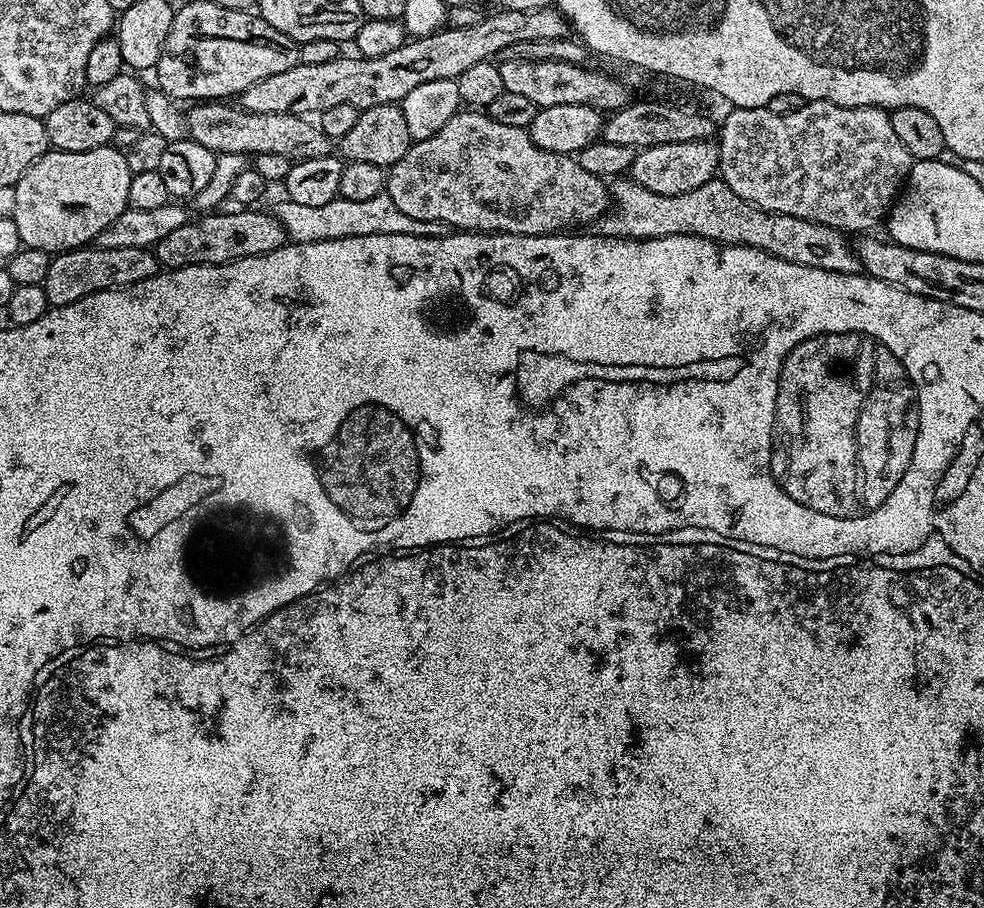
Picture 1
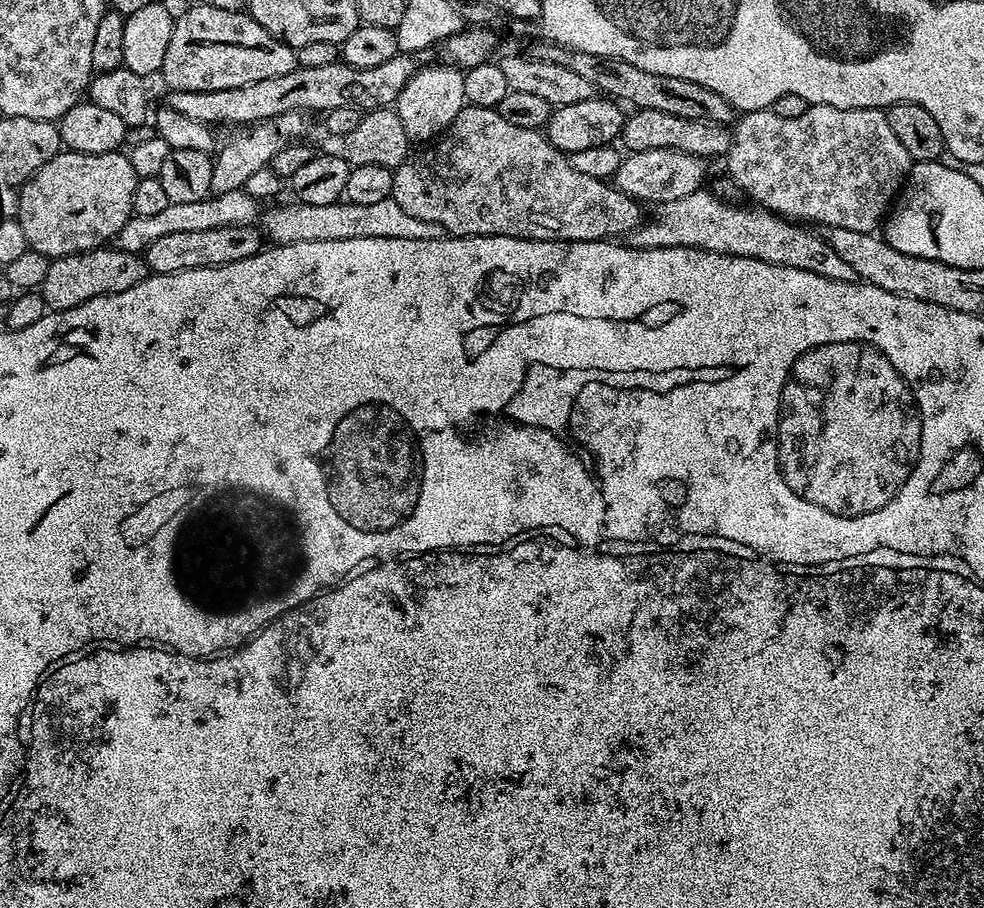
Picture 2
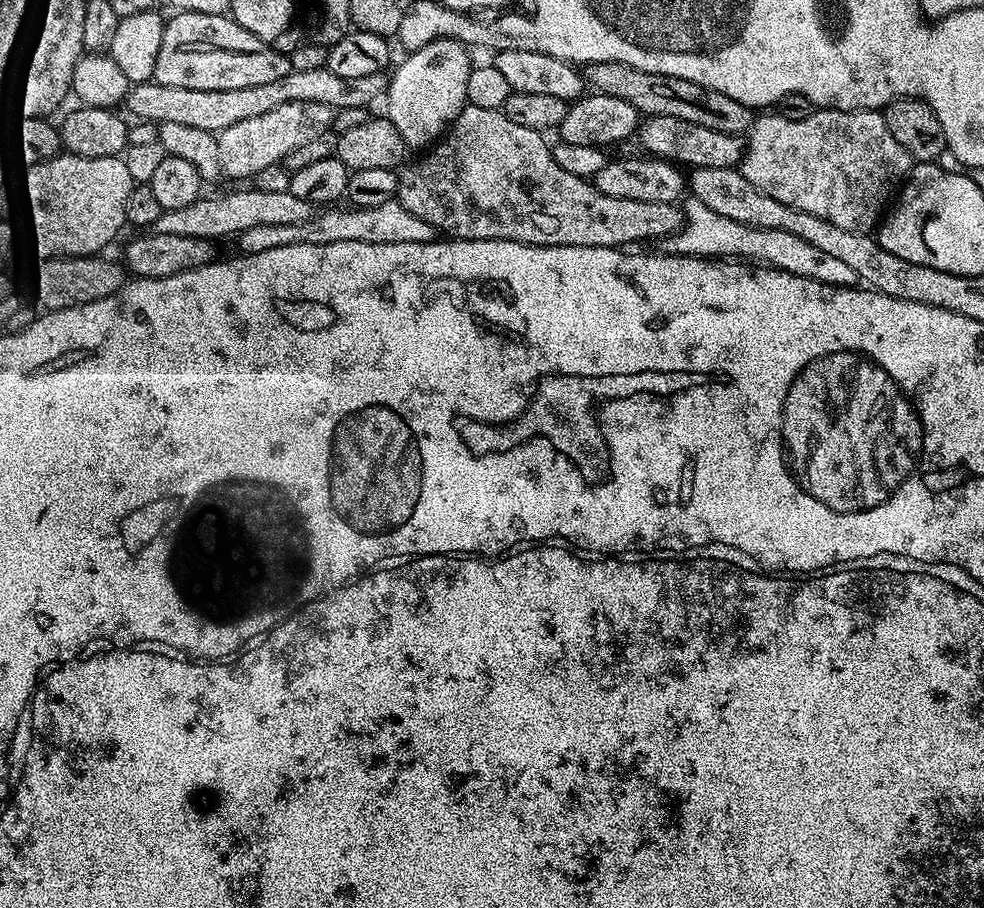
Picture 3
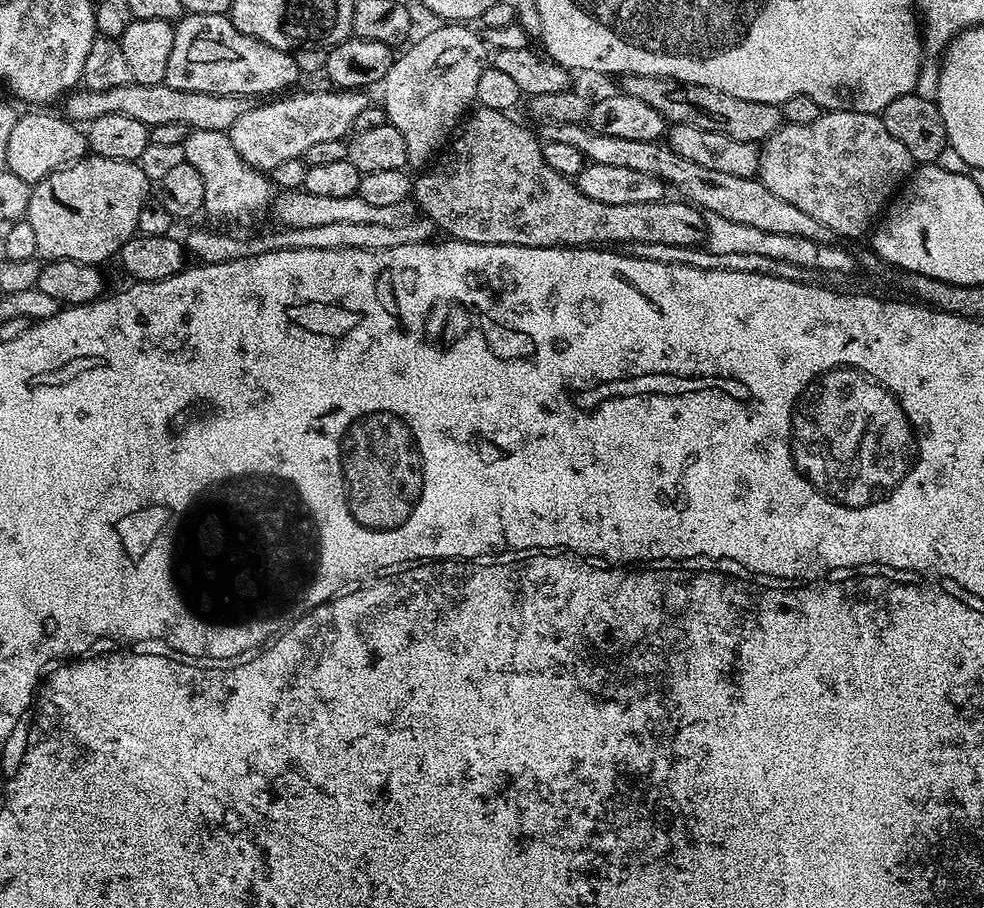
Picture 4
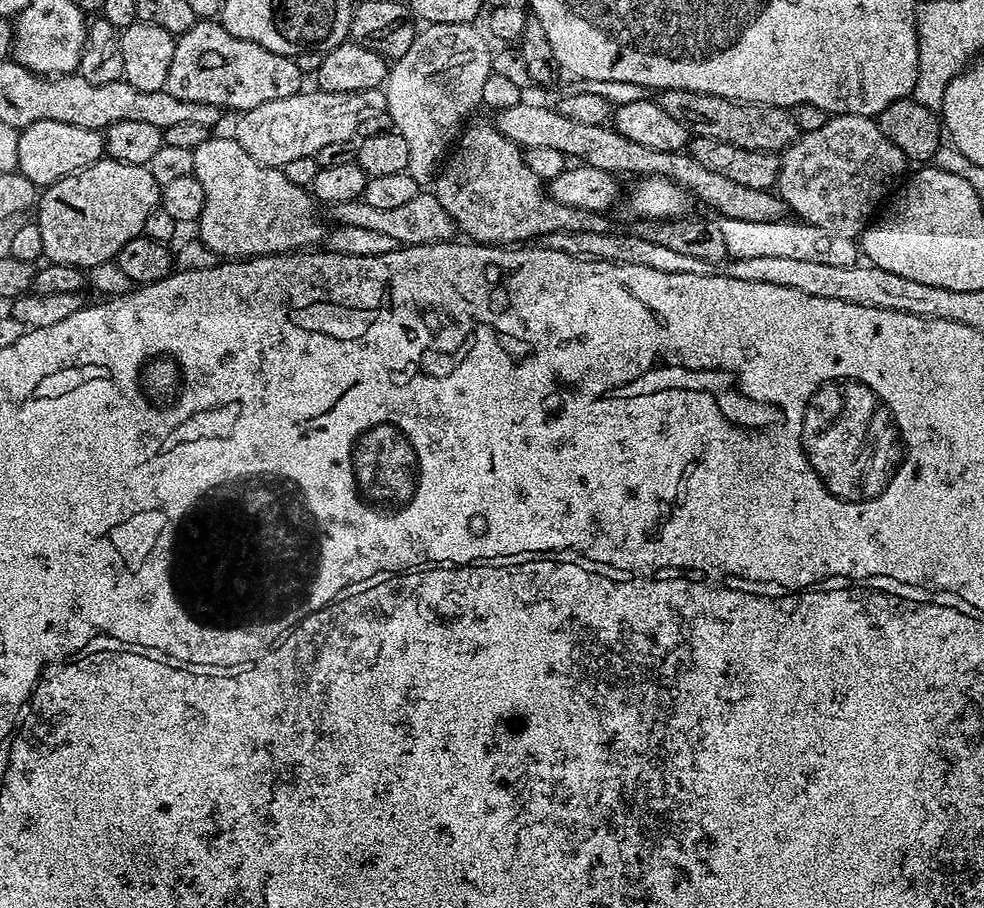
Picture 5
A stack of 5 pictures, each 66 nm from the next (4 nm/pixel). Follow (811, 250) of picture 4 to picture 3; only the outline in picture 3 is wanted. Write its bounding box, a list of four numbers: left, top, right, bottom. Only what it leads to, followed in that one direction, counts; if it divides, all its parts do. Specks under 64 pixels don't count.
[659,198,860,288]

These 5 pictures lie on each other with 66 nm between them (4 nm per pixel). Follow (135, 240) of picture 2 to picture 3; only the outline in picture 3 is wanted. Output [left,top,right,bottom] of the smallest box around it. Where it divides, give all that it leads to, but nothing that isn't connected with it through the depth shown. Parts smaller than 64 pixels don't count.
[151,186,314,242]

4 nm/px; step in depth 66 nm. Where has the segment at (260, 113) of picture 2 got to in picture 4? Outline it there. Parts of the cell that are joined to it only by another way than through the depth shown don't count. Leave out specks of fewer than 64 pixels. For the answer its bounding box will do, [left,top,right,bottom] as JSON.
[63,82,249,132]

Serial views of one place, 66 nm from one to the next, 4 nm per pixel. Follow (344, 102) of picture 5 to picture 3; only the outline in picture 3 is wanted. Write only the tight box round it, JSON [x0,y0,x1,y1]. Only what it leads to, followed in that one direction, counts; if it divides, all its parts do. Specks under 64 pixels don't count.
[216,102,334,181]

